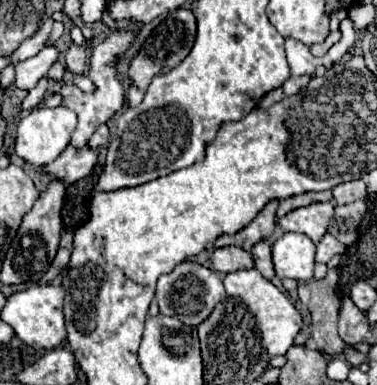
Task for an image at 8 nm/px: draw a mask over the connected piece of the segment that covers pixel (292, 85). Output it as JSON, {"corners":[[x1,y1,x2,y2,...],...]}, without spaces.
{"corners":[[291,76,281,88,283,88,285,96,293,96,293,94,297,94,303,86,307,86,309,80,311,80,309,76]]}

